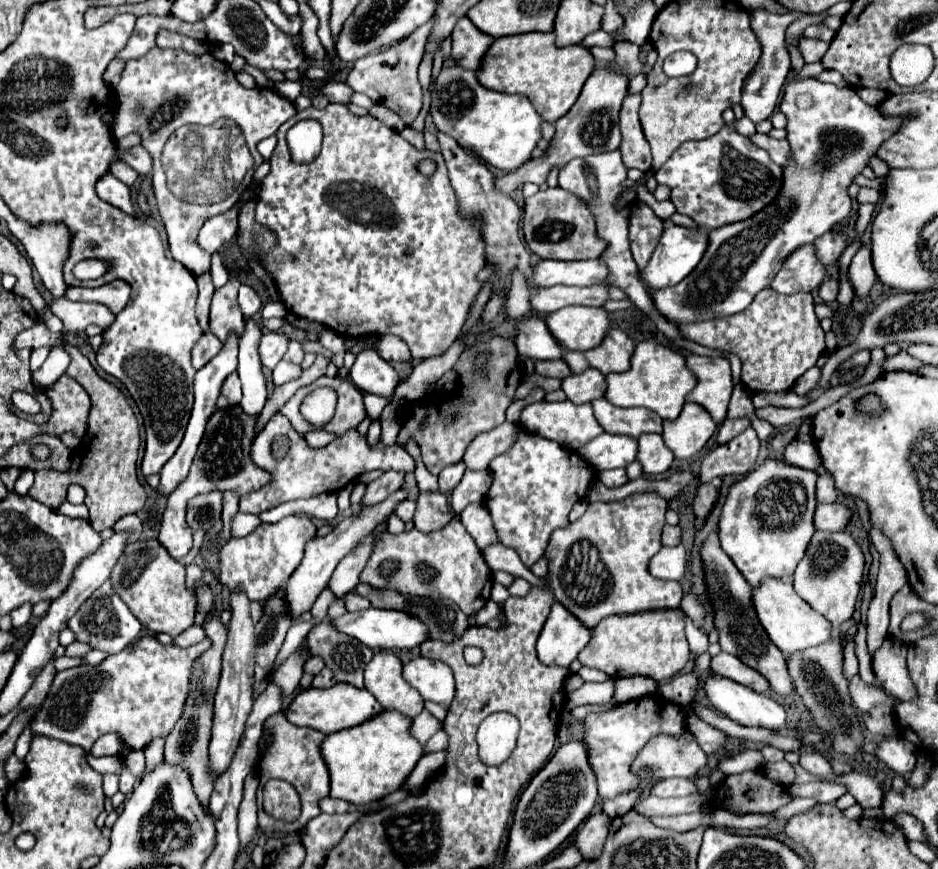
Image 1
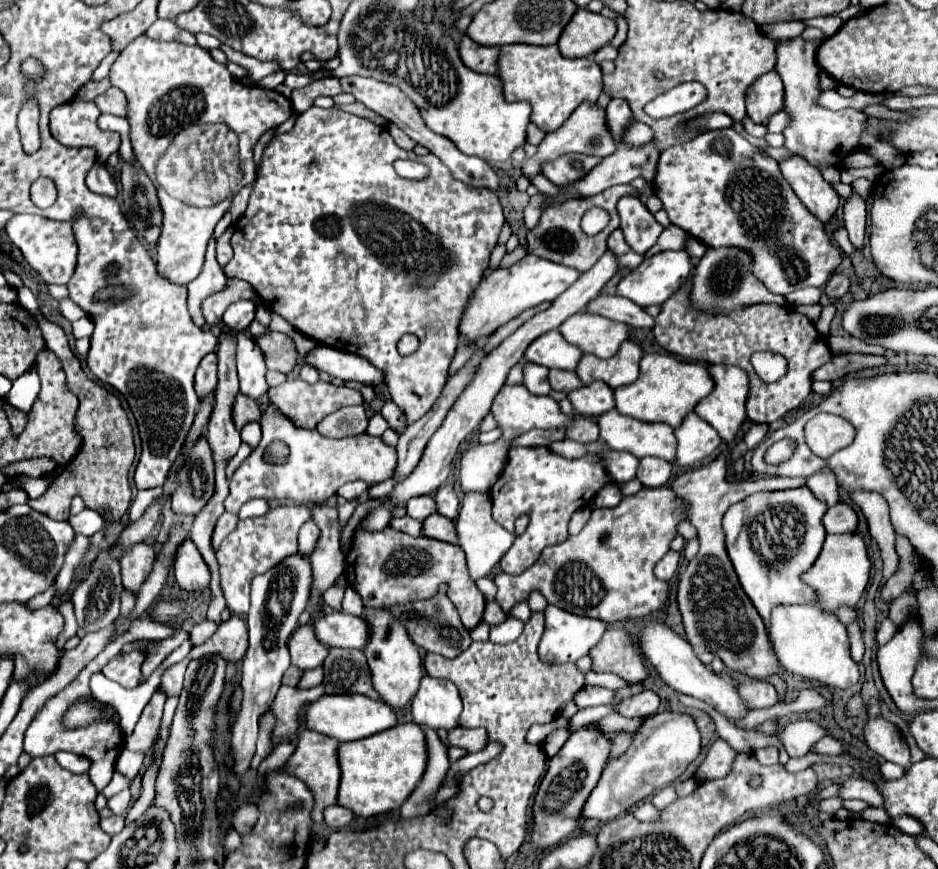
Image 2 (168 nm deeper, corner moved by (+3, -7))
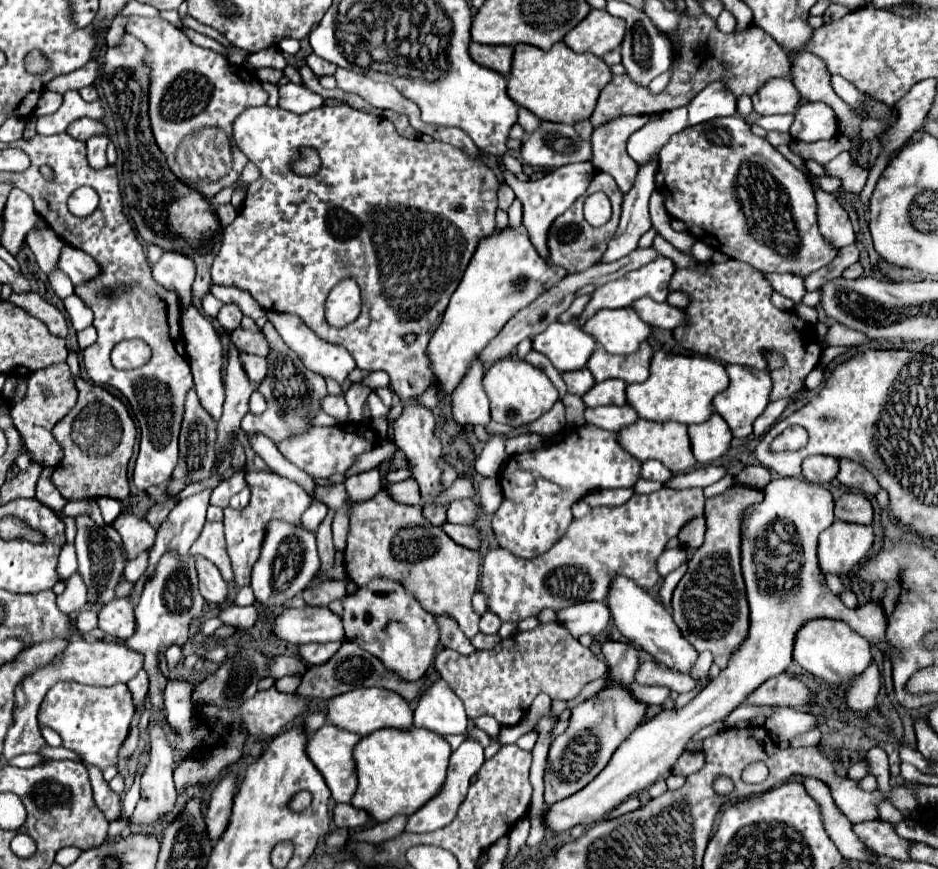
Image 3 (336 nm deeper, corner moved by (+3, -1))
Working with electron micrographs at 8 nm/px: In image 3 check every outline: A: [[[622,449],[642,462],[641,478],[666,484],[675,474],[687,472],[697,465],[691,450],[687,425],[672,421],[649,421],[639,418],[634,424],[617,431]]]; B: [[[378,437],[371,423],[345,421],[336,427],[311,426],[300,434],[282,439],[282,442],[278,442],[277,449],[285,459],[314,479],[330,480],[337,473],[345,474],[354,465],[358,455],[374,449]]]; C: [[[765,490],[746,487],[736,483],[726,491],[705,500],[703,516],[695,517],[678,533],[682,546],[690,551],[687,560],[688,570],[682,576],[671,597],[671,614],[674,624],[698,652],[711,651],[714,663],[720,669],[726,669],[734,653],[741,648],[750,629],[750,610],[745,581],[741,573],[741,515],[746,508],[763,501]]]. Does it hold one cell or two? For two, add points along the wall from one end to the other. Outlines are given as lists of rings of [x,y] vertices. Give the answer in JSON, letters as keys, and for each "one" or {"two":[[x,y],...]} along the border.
{"A":{"two":[[642,462],[648,459],[657,459],[674,474]]},"B":"one","C":{"two":[[703,515],[705,524],[703,541],[691,552]]}}

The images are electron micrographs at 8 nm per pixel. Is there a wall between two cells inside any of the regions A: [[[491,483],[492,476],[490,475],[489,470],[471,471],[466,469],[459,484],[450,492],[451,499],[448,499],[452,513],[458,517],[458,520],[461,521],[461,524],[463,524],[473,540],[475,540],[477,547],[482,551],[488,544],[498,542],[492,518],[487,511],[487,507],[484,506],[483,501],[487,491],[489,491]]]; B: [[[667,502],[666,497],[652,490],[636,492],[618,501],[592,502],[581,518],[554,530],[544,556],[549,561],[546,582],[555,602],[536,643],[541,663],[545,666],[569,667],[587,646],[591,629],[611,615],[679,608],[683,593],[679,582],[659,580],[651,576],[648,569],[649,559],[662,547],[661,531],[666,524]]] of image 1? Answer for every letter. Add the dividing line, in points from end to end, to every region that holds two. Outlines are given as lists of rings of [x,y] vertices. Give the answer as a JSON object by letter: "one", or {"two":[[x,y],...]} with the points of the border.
{"A":{"two":[[482,500],[470,503],[457,516]]},"B":{"two":[[555,601],[560,602],[583,625],[590,629]]}}

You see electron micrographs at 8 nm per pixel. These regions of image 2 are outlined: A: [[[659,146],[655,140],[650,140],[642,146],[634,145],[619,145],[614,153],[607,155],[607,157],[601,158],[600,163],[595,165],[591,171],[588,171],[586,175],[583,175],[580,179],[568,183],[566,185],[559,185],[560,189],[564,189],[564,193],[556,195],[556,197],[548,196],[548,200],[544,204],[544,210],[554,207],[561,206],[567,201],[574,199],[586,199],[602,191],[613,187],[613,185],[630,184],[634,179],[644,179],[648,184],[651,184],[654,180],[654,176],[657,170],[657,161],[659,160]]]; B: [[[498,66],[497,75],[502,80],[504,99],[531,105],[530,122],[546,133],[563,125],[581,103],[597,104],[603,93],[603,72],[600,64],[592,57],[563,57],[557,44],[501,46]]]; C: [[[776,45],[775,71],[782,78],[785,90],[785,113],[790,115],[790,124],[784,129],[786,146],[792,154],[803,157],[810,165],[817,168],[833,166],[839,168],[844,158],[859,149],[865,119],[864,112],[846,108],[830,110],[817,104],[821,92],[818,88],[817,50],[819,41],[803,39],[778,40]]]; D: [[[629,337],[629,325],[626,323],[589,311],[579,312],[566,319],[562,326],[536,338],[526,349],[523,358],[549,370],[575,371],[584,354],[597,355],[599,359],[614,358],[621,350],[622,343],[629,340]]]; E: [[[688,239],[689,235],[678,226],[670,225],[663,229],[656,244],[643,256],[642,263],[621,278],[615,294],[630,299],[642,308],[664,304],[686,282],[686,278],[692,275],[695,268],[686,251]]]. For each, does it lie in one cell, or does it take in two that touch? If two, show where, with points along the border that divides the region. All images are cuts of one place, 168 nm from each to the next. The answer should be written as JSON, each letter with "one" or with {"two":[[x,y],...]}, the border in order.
{"A":"one","B":"one","C":"one","D":{"two":[[558,328],[557,330],[567,340],[577,345],[585,353]]},"E":{"two":[[685,251],[675,249],[663,250],[643,258]]}}

